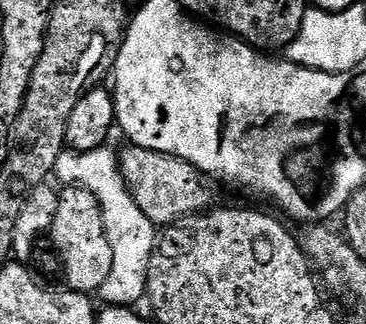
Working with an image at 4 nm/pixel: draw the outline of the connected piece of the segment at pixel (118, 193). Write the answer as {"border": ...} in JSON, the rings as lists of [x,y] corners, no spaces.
{"border":[[[107,146],[99,147],[96,151],[60,152],[56,162],[55,178],[61,179],[61,184],[84,187],[97,198],[104,219],[105,235],[112,250],[113,265],[110,275],[103,281],[98,290],[98,297],[109,307],[131,308],[139,299],[145,298],[148,289],[148,266],[153,249],[156,248],[158,228],[156,224],[138,209],[128,186],[118,166],[115,154],[108,152]]]}

